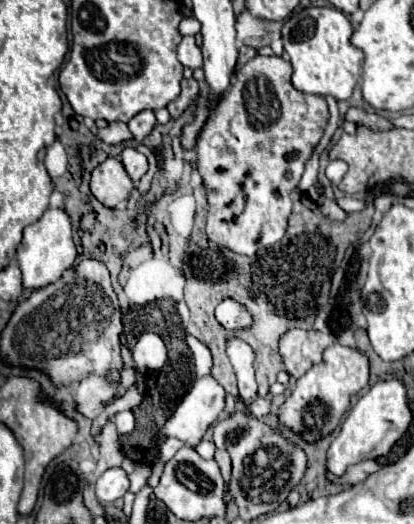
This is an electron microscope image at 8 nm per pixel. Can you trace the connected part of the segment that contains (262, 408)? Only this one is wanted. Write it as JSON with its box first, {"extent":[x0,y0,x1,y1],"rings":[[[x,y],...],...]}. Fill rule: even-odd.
{"extent":[235,396,269,418],"rings":[[[237,396],[235,400],[243,402],[243,404],[249,408],[249,412],[255,414],[257,418],[261,418],[261,416],[265,416],[265,414],[269,412],[269,402],[267,402],[265,398],[255,398],[255,400],[251,400],[251,402],[245,402],[241,396]]]}

